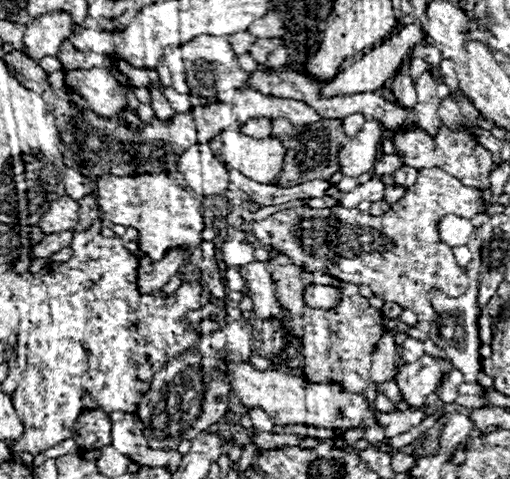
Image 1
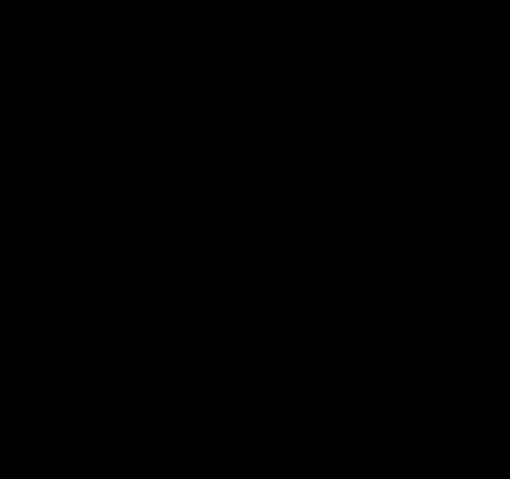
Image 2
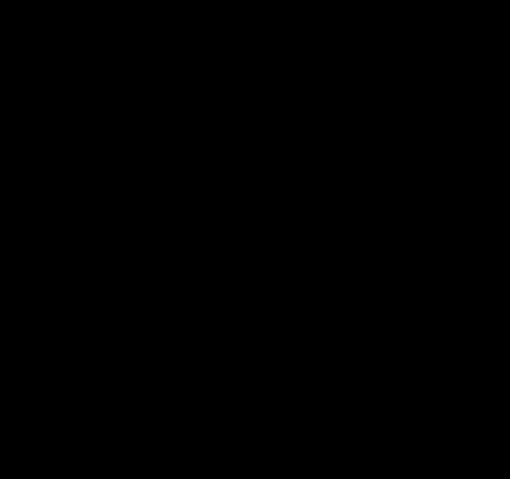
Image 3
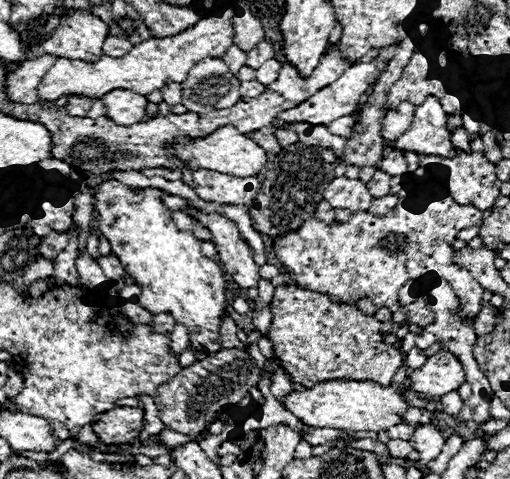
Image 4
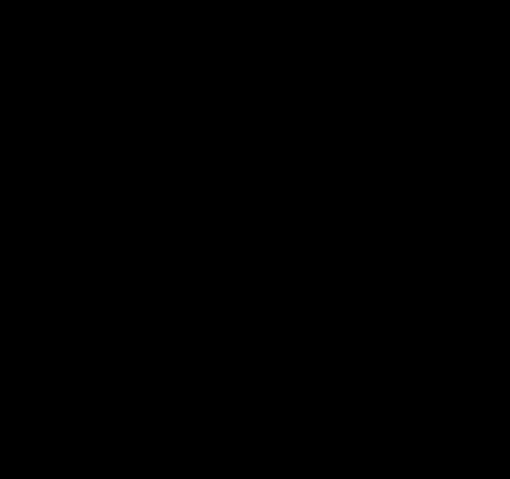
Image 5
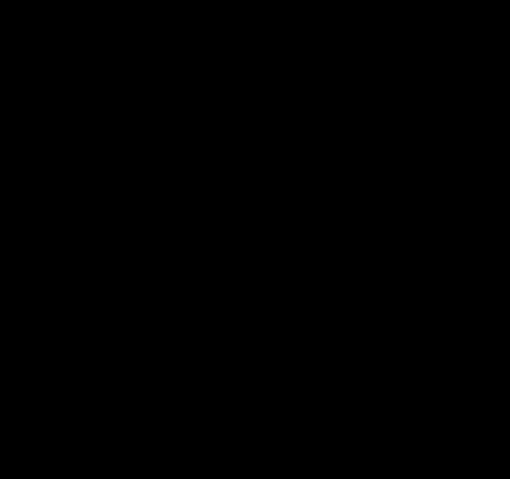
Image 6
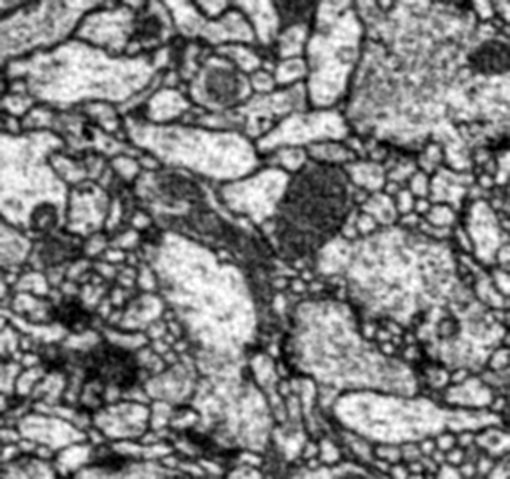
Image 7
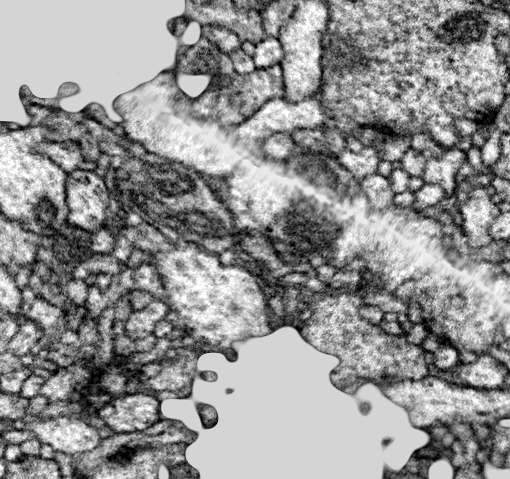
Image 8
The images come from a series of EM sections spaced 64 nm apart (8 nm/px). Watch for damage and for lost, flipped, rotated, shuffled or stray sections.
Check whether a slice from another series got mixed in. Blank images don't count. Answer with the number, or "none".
none

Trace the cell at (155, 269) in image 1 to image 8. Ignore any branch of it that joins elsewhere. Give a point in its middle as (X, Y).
(140, 325)

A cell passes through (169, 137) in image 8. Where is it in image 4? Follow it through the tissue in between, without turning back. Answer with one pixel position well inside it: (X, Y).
(227, 151)

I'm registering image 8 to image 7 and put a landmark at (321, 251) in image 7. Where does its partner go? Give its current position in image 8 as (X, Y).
(336, 242)

